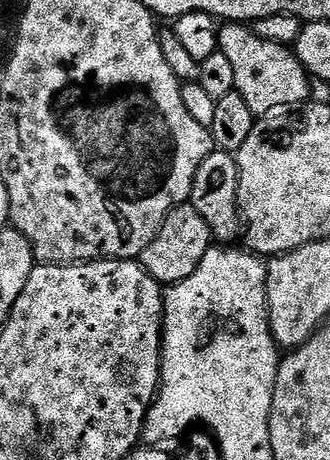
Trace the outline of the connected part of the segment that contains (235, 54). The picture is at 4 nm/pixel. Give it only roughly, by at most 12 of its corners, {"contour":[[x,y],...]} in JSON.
{"contour":[[220,25],[219,50],[255,115],[298,108],[312,79],[290,46]]}

